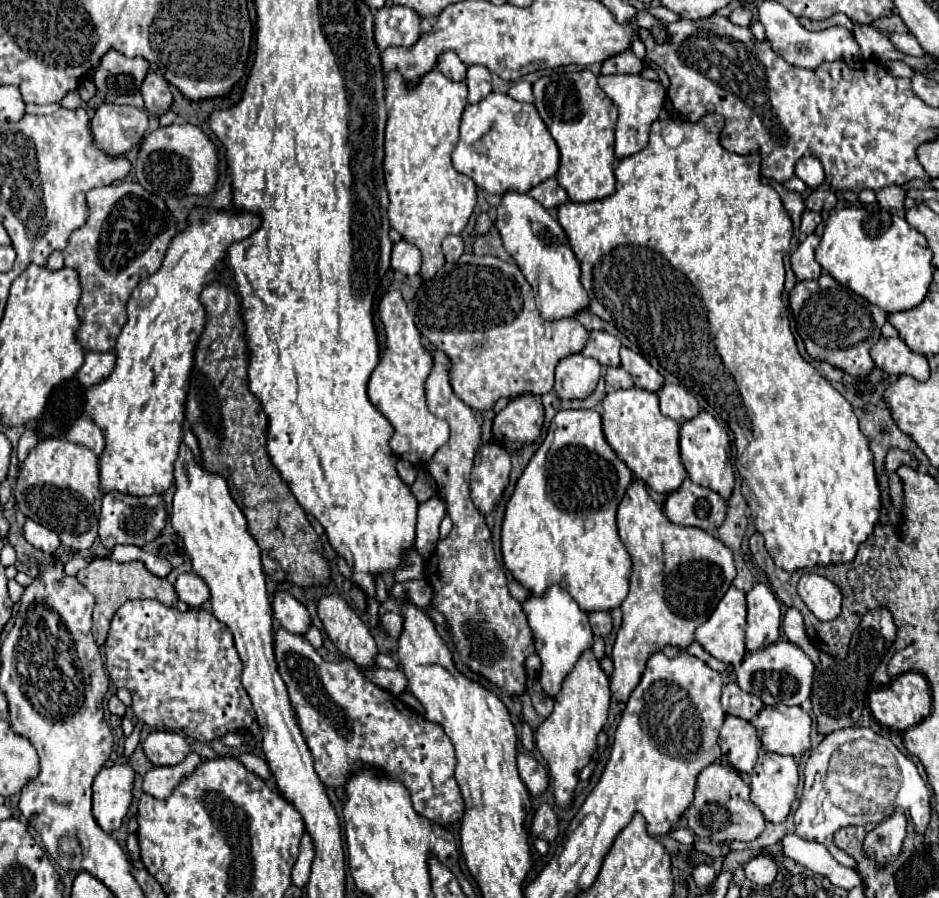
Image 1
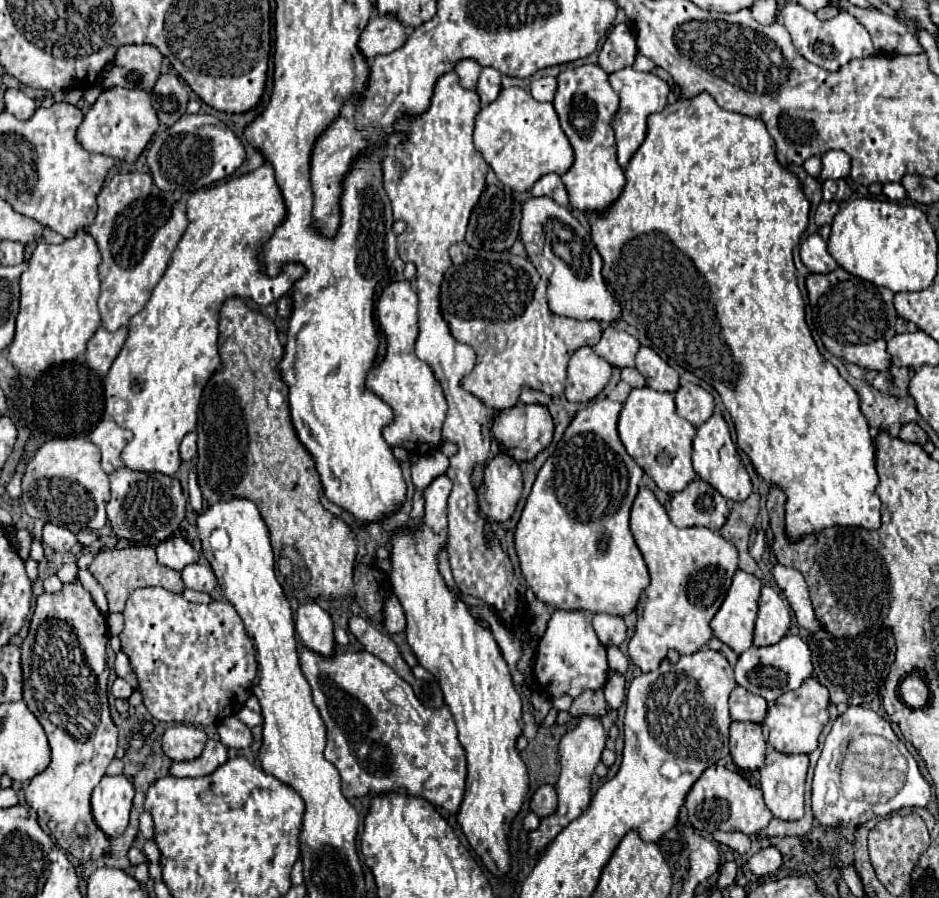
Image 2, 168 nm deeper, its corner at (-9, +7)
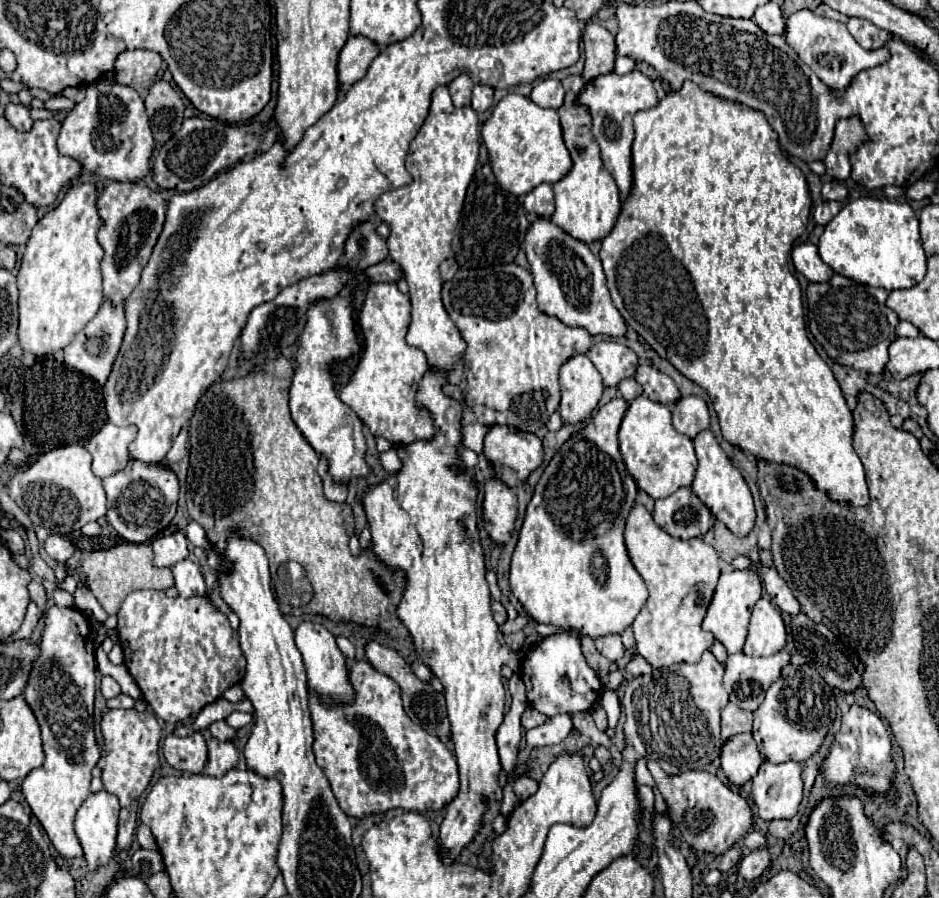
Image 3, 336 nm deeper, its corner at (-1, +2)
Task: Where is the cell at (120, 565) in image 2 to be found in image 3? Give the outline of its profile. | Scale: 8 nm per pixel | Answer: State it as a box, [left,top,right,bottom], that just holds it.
[82,544,174,616]

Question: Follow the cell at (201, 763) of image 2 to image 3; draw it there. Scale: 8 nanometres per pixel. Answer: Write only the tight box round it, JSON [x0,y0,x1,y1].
[202,738,238,776]

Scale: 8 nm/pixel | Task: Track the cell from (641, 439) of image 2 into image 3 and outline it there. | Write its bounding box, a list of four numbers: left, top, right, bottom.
[618,394,696,500]

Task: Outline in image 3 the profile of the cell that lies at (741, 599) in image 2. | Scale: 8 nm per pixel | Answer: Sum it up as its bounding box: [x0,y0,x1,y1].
[702,570,762,654]

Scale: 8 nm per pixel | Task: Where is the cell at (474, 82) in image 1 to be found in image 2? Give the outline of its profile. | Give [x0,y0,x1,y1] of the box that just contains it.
[478,67,500,105]

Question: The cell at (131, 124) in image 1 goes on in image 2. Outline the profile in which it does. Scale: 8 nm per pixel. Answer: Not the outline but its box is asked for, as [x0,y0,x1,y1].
[76,87,160,163]

